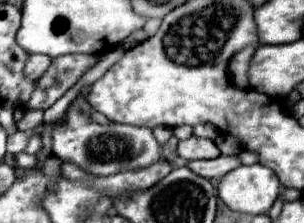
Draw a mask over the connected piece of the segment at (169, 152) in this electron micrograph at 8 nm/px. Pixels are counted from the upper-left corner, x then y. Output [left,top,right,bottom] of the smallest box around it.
[162,137,188,167]

